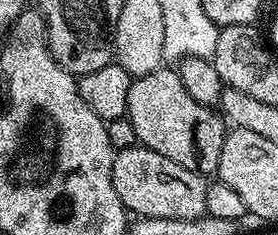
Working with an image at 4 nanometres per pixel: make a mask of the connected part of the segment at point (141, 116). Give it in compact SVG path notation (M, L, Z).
M166 70L137 76L131 82L125 118L130 120L132 129L136 129L141 146L168 157L168 161L176 161L176 165L184 165L184 169L199 173L217 172L227 124L217 110L200 105L200 101L184 89L184 81L180 81L177 70Z

